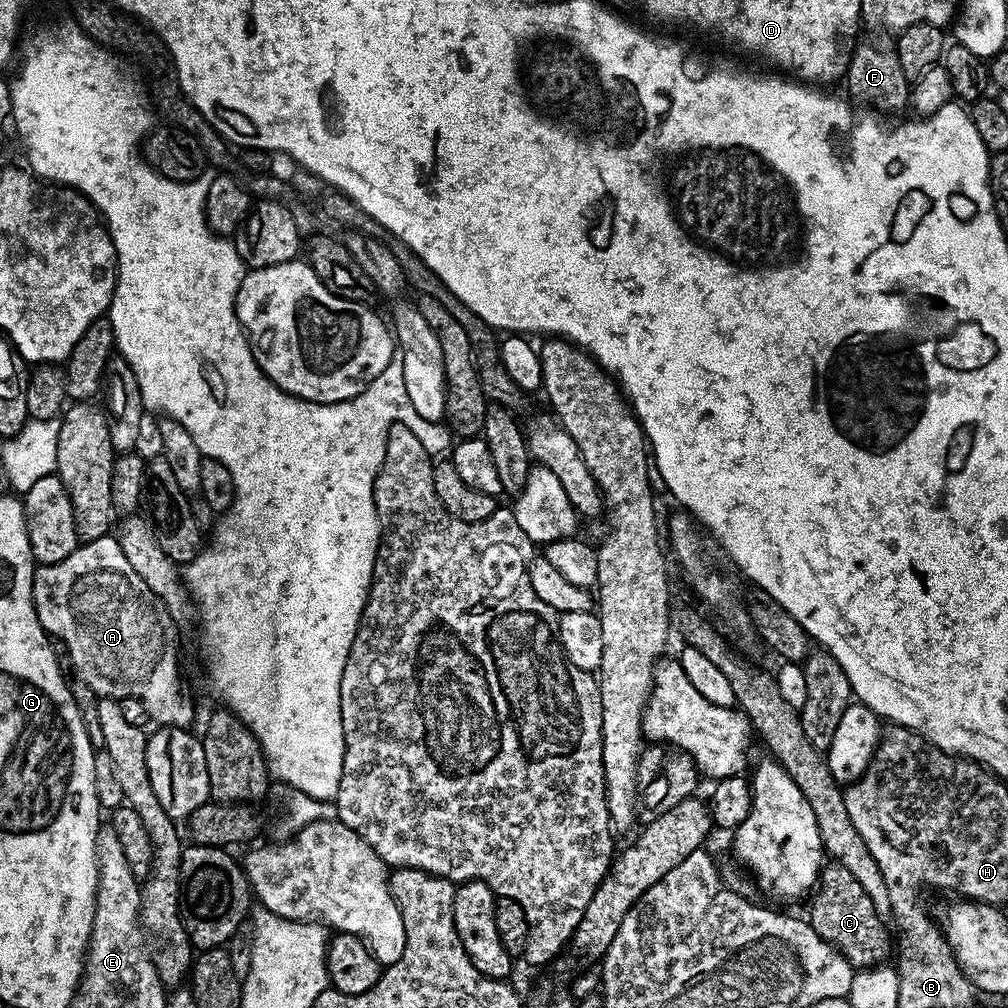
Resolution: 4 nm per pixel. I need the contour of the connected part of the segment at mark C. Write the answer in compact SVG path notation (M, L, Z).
M838 862L825 863L820 869L816 897L812 900L812 909L806 913L812 929L827 944L838 949L848 959L853 969L863 970L883 965L892 952L892 940L888 937L885 917L870 900L870 894L862 890L858 878Z

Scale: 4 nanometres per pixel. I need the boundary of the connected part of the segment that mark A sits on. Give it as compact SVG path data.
M115 535L81 543L70 558L62 558L62 562L57 564L39 565L32 574L32 601L44 631L68 647L72 664L84 679L81 681L97 697L118 701L142 698L142 702L146 702L149 721L166 728L188 728L191 725L196 708L184 693L184 684L180 681L178 621L171 616L154 590L142 580L138 570L130 566Z

